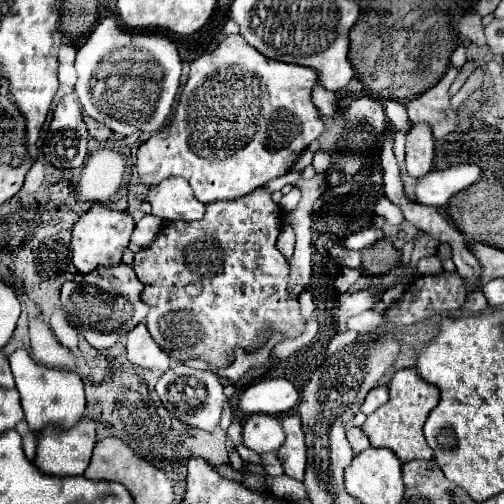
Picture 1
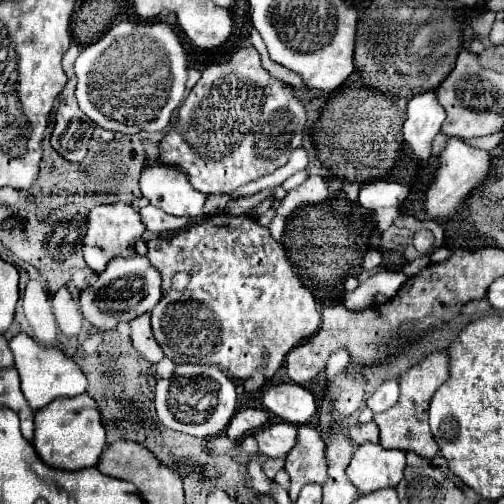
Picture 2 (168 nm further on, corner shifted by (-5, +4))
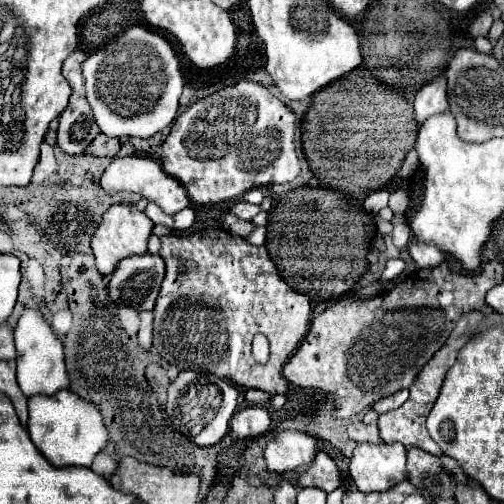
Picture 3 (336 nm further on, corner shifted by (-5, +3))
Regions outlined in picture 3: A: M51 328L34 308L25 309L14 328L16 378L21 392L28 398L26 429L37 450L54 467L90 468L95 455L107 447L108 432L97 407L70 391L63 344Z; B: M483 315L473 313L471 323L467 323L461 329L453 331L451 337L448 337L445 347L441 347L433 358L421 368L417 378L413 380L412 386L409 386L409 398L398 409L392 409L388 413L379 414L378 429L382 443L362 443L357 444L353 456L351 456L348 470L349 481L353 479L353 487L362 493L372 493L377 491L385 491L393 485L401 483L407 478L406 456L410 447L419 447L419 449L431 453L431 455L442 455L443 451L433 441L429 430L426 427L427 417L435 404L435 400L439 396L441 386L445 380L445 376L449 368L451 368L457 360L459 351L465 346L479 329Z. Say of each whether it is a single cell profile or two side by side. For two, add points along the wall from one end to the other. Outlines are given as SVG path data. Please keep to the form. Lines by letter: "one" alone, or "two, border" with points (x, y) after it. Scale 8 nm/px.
A: two, border (69, 390), (64, 388), (55, 394), (34, 394), (28, 398)
B: two, border (382, 442), (400, 442), (407, 449)

